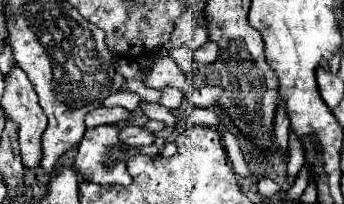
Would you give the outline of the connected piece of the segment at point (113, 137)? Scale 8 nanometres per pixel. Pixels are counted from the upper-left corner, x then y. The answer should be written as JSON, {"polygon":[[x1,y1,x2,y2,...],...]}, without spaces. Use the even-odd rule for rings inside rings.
{"polygon":[[99,125,93,129,85,131,85,137,81,139,77,153,73,157,73,167,75,171,83,177,83,181,89,183,97,183,101,187,113,187,113,185,129,185,131,183,131,175,127,173,127,161,133,155,153,155,157,153,155,147,125,147,125,143,121,143,119,139,119,129,117,125]]}

